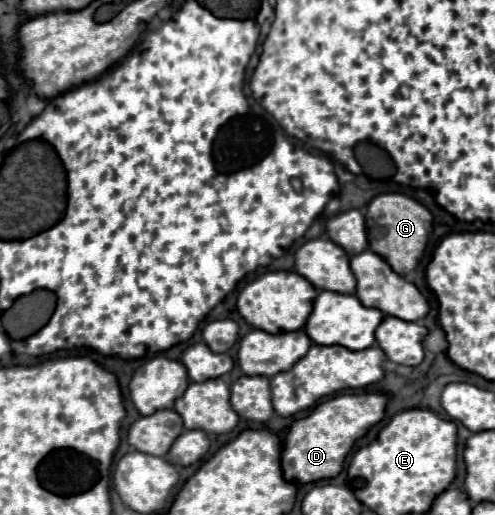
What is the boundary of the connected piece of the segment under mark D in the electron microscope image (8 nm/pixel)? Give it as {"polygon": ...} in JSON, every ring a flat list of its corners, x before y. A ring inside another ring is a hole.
{"polygon":[[341,394,321,402,309,416,293,422,291,432,285,436,281,454,285,480,307,484,335,478,343,470,345,456,353,448,353,442,365,436,371,426,381,422,385,416,385,406,385,394]]}

